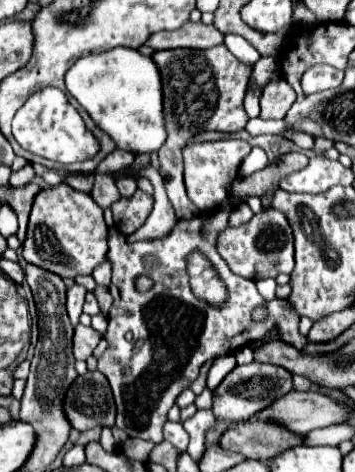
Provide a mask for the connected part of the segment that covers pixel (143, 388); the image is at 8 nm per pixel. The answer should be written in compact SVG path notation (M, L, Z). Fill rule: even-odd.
M227 194L217 210L211 214L199 214L189 220L179 220L175 228L157 240L127 244L125 236L111 228L109 230L109 252L113 262L113 280L109 292L113 296L111 312L107 314L109 328L105 332L107 350L99 358L97 370L103 372L111 384L113 398L117 404L115 426L125 430L131 438L143 438L151 442L161 442L161 428L167 420L167 410L175 404L175 398L193 384L199 376L199 368L209 358L219 358L235 352L241 346L251 344L249 338L261 338L271 328L279 328L281 340L303 350L307 338L297 330L299 316L287 304L287 300L271 300L269 304L261 298L253 280L239 278L231 274L227 262L217 252L217 238L229 226L229 216L235 210L235 196ZM199 248L213 262L219 276L227 282L229 300L221 308L211 308L199 302L191 288L185 270L185 258L189 252ZM137 276L149 276L155 280L153 290L139 294L133 286ZM265 304L267 318L255 322L251 312ZM131 312L131 316L127 316ZM129 366L131 372L125 376L121 370Z

